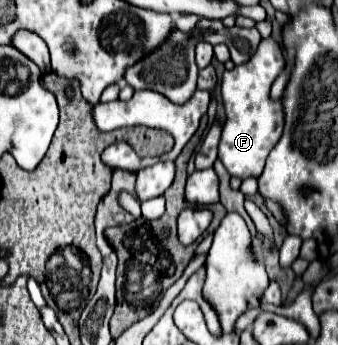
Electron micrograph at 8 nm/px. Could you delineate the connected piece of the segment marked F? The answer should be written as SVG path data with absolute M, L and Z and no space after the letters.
M265 38L261 40L251 60L223 74L221 96L223 96L227 118L219 142L219 158L231 176L239 176L241 180L249 176L259 176L263 172L267 154L281 138L283 108L281 108L281 100L277 102L269 100L269 88L273 80L279 76L279 72L283 70L283 66L285 66L285 58L281 46L273 38Z

